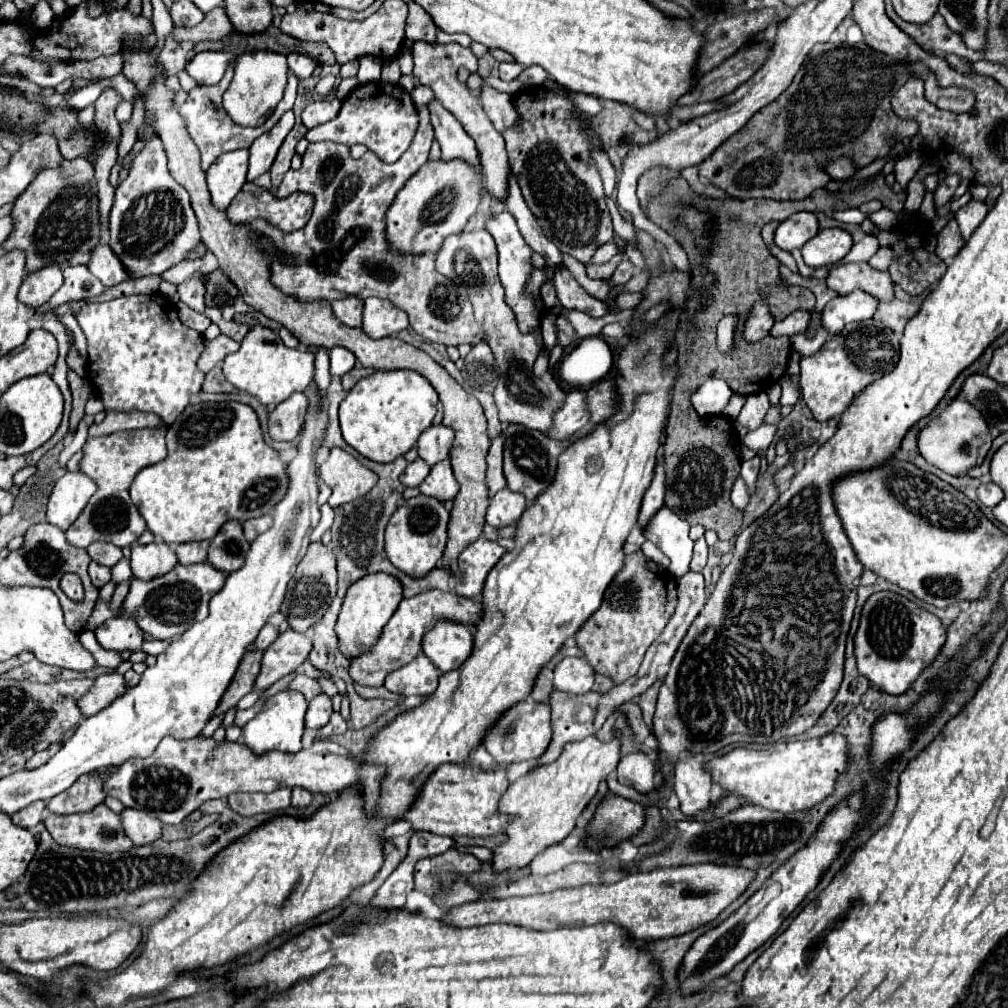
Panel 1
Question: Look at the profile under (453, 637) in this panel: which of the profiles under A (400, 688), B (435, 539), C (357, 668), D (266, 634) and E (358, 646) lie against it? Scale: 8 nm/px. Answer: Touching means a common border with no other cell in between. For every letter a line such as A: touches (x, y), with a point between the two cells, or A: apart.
A: touches (431, 661)
B: apart
C: touches (440, 621)
D: apart
E: apart

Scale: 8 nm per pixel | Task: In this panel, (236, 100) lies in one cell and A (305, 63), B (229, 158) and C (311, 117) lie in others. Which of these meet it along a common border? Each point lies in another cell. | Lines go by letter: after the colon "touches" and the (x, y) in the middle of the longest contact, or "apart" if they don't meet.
A: touches (287, 64)
B: apart
C: apart

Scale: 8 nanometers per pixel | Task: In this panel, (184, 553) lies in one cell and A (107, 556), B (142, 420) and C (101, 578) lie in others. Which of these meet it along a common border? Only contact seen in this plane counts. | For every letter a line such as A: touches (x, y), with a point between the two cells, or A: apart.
A: apart
B: apart
C: apart

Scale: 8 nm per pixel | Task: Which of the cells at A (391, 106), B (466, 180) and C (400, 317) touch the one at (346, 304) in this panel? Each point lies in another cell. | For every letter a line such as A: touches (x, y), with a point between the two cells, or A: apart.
A: apart
B: apart
C: touches (362, 313)

